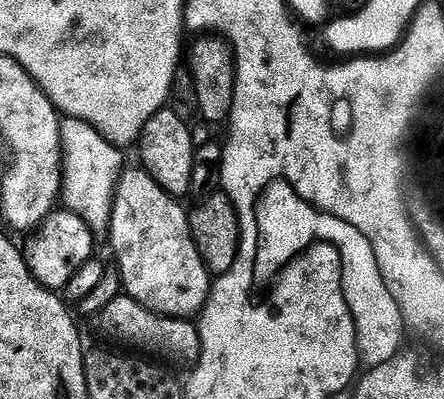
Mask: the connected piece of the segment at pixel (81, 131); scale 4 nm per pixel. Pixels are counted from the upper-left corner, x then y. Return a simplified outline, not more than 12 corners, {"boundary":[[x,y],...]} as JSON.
{"boundary":[[61,120],[63,208],[107,238],[126,165],[90,123]]}

